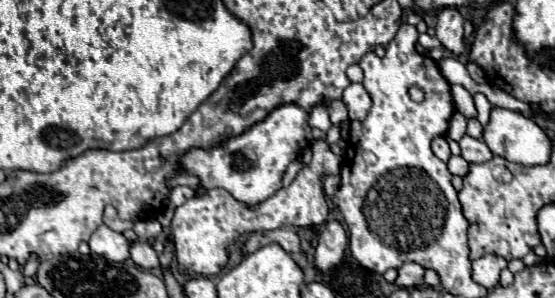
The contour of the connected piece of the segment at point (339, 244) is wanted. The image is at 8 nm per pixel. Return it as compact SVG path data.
M328 221L324 225L324 233L320 233L318 247L314 253L314 267L320 273L326 273L330 267L338 265L344 257L344 249L348 245L348 237L344 227L338 221Z

